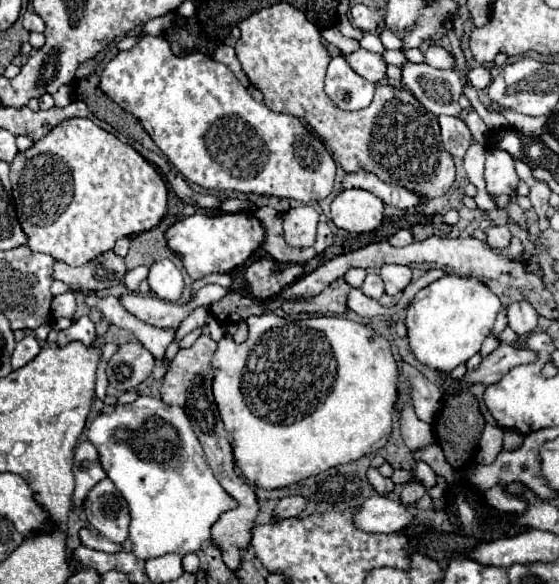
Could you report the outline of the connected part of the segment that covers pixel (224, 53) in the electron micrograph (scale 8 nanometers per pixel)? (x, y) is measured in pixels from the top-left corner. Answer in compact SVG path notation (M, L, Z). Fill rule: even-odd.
M221 45L221 47L215 51L213 59L215 59L215 61L219 61L219 63L223 63L223 65L227 65L227 67L233 71L233 75L241 81L241 85L243 85L243 87L251 87L249 79L247 79L247 77L245 77L245 73L241 71L241 65L239 65L239 59L237 59L237 55L235 55L233 47L229 47L229 45Z

